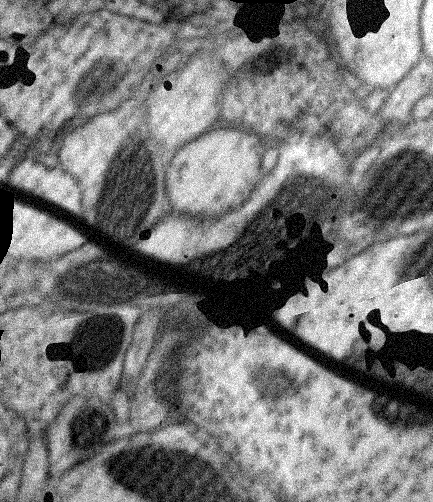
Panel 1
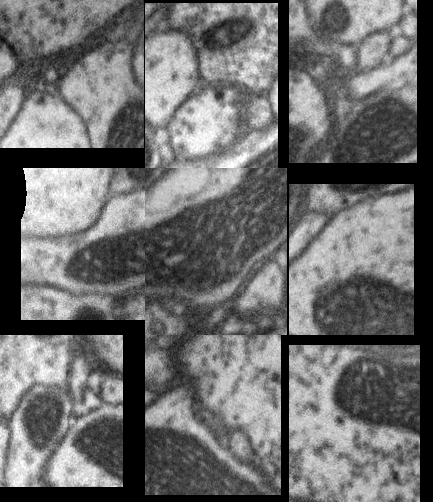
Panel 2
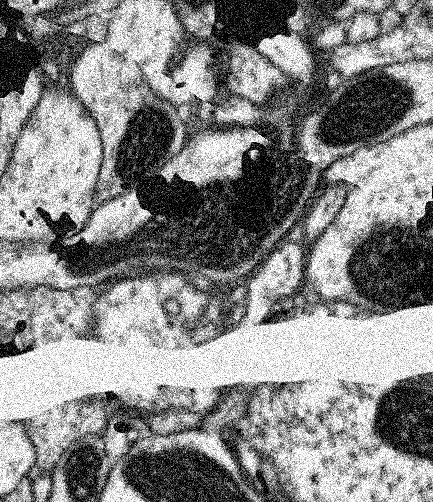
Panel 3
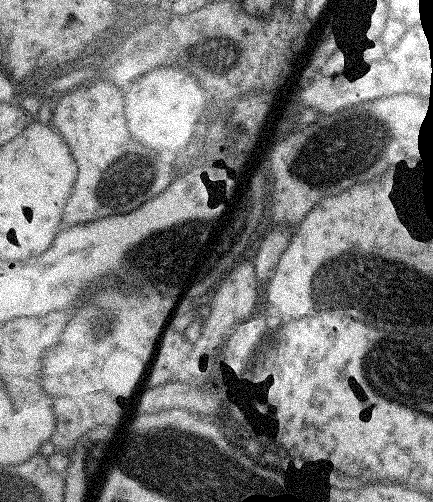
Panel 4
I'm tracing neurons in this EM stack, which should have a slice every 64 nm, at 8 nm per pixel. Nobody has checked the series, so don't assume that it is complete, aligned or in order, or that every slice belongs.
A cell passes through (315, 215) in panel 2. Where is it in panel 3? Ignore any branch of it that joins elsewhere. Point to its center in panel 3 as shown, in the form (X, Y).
(329, 206)

